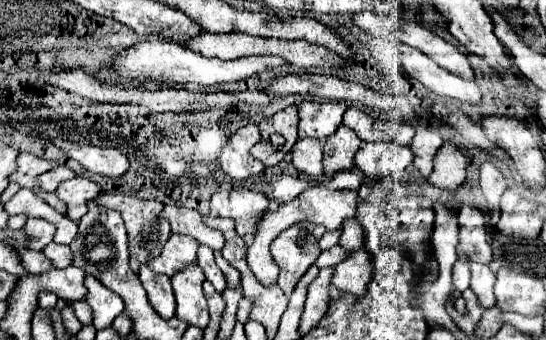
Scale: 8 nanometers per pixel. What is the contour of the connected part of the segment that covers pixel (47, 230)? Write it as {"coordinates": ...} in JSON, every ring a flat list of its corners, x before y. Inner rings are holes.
{"coordinates":[[29,218,23,230,29,236,29,250,35,252,41,252,53,240,55,234,55,226,41,218]]}

